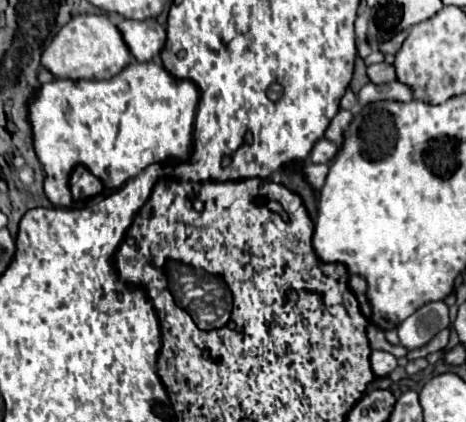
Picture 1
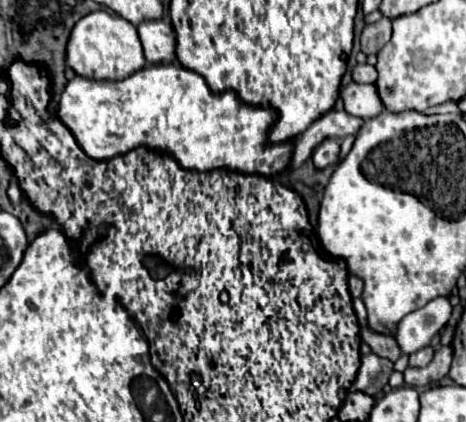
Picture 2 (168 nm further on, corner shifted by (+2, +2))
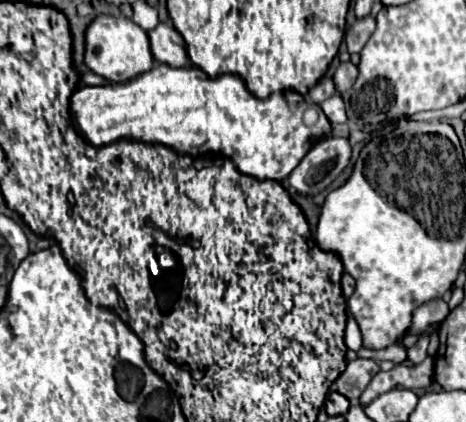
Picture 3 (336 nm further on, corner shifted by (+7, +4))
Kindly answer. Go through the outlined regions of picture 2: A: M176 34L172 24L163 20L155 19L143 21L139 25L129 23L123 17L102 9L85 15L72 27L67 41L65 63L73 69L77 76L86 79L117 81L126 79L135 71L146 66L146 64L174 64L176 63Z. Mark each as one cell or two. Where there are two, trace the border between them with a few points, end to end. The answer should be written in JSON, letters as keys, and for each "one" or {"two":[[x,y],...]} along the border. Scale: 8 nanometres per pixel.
{"A":{"two":[[136,26],[136,33],[147,63]]}}

